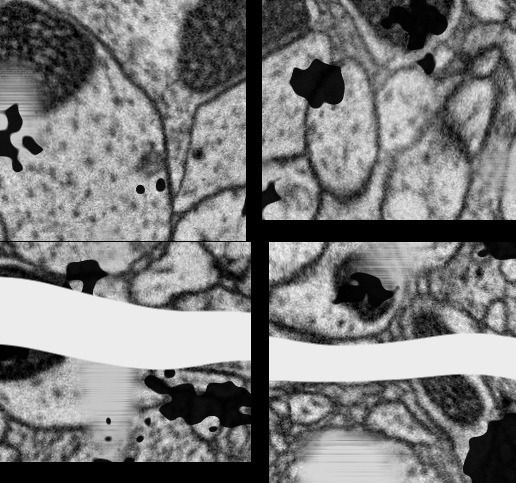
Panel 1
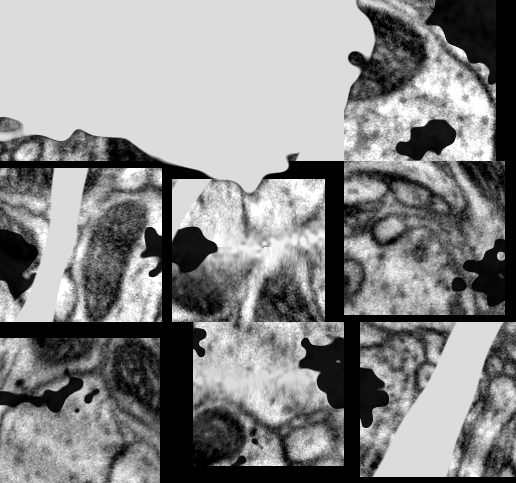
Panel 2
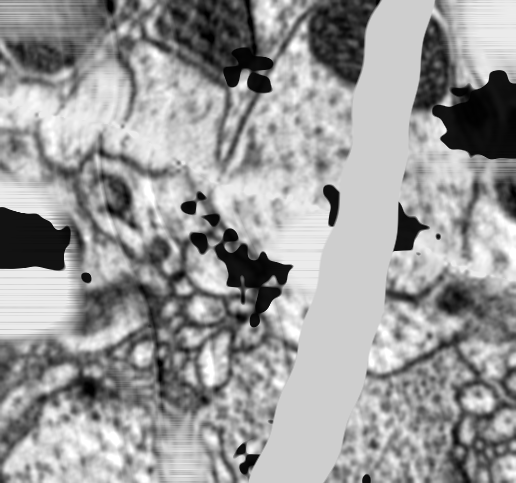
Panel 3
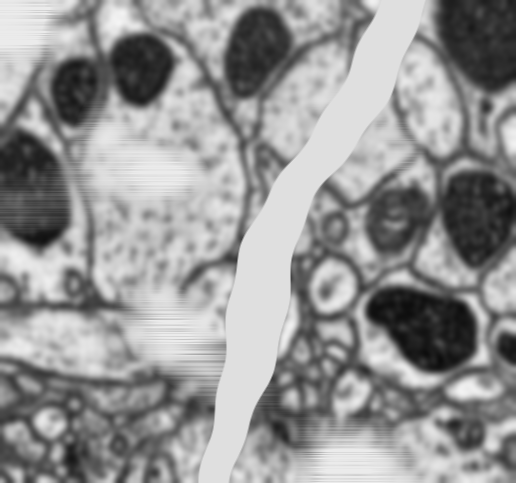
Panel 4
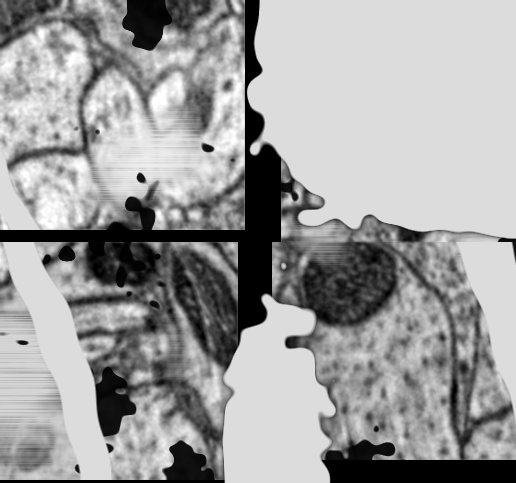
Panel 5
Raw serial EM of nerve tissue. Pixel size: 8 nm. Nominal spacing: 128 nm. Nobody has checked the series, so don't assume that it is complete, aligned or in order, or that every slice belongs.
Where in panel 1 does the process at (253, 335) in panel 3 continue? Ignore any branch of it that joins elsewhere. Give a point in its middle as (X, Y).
(146, 394)

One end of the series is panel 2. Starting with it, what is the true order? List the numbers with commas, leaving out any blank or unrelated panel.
2, 5, 1, 3, 4

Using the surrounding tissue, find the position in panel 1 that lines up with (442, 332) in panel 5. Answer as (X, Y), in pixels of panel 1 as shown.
(150, 135)

